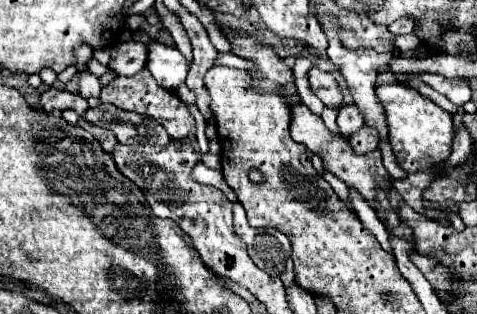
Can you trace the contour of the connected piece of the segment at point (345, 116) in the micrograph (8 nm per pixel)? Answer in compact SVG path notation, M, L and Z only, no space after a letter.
M344 105L338 111L338 127L342 135L352 135L364 125L364 117L360 117L360 111L356 105Z

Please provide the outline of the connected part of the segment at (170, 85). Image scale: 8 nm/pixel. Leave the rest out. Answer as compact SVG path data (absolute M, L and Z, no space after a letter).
M150 41L148 43L148 71L158 81L160 87L174 91L178 83L186 79L186 73L188 73L186 57L178 49Z

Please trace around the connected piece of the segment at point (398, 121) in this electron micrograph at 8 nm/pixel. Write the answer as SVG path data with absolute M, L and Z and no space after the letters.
M404 83L378 85L376 97L380 99L384 113L386 113L390 145L394 149L396 161L406 173L430 169L436 163L442 163L450 157L452 137L454 137L450 113L446 113L434 101L430 101L428 97L420 95L418 91L414 91L412 87L408 87Z

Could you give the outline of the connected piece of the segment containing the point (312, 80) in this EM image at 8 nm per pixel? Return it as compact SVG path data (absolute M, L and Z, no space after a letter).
M310 69L308 71L308 83L314 95L326 105L326 107L340 107L342 105L342 93L340 87L334 79L332 73L320 71L320 69Z

